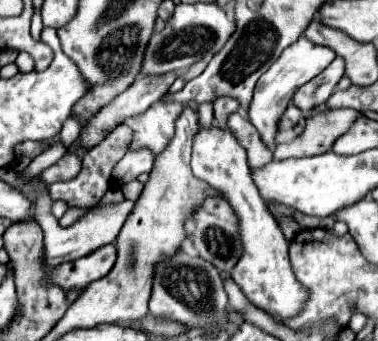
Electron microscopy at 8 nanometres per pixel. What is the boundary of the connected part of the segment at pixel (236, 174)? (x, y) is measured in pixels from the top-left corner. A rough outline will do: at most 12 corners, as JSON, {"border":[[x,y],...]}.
{"border":[[199,128],[191,168],[229,202],[243,254],[231,272],[277,324],[309,300],[289,242],[229,130]]}

